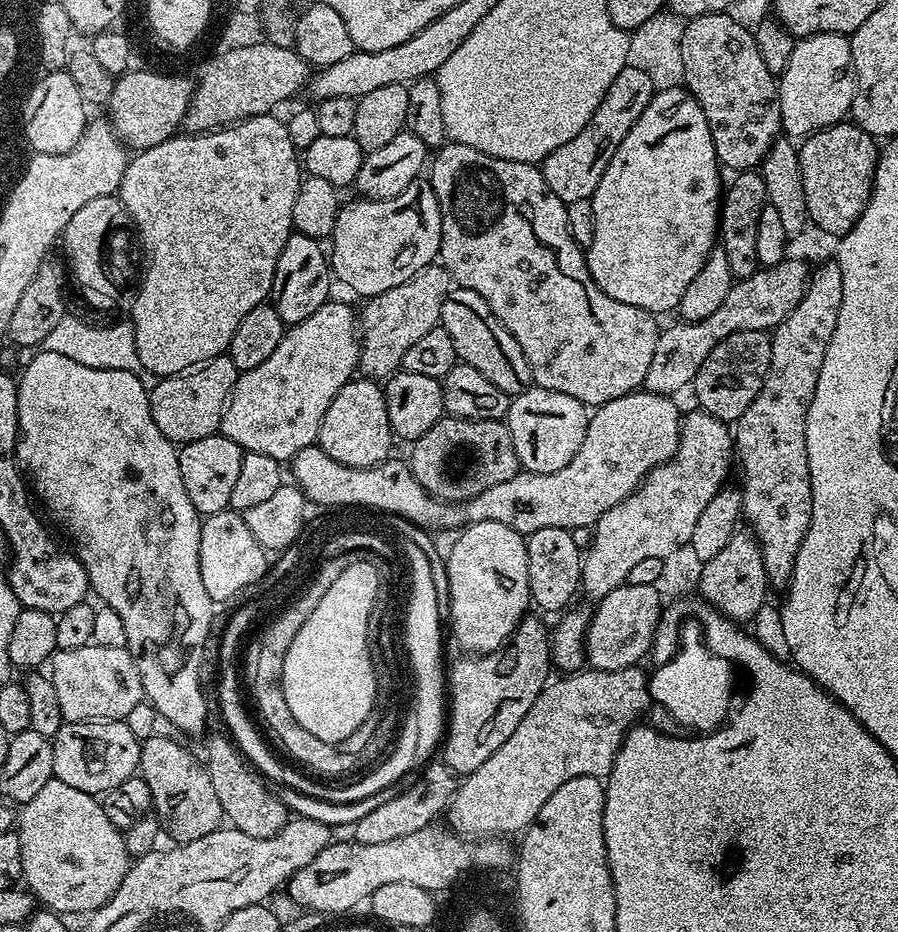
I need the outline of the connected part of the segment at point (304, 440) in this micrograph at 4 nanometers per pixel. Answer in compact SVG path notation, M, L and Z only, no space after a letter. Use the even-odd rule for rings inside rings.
M323 304L310 314L310 318L291 325L285 331L282 342L278 342L274 354L270 354L262 366L254 366L254 370L237 375L232 395L224 407L219 435L230 438L230 442L238 442L245 452L266 454L281 462L291 461L292 457L319 441L322 418L326 418L326 410L330 410L330 402L334 402L338 390L357 375L361 351L362 340L358 335L358 316L354 308L352 312L348 304Z

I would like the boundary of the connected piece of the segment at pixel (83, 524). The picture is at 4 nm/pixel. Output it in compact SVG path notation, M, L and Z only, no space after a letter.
M37 351L37 354L36 354L36 357L34 357L34 359L33 359L33 360L32 360L32 361L31 361L31 362L30 362L30 363L29 363L29 364L26 364L26 365L23 365L23 368L22 368L22 371L24 371L24 373L22 373L22 374L21 374L21 373L19 373L19 376L18 376L18 383L17 383L17 386L16 386L16 389L17 389L17 390L18 390L18 430L19 430L19 431L20 431L20 437L19 437L19 438L18 438L18 439L17 439L17 440L16 440L16 456L96 456L96 490L95 490L95 492L94 492L94 498L93 498L93 499L92 499L92 501L90 501L90 506L81 506L81 507L78 507L78 508L74 508L74 509L71 509L71 512L68 512L68 513L65 513L65 514L64 514L64 515L63 515L63 516L65 516L65 518L64 518L64 528L65 528L65 530L66 530L66 531L68 531L68 532L69 532L69 534L70 534L70 535L72 535L72 544L73 544L73 545L72 545L72 544L71 544L71 547L72 547L72 548L73 548L73 549L74 549L74 551L75 551L75 554L76 554L76 557L77 557L77 558L79 558L79 559L80 559L80 561L81 561L81 562L82 562L82 566L83 566L83 567L84 567L84 569L85 569L85 570L86 570L86 574L87 574L87 575L88 575L88 583L89 583L89 585L90 585L90 588L91 588L91 591L92 591L92 592L93 592L93 593L95 593L95 595L96 595L96 592L97 592L97 594L98 594L98 595L100 595L100 596L101 596L101 598L102 598L102 599L100 599L100 600L101 600L101 601L103 601L103 603L104 603L104 604L105 604L105 605L108 605L108 606L110 606L110 607L112 607L112 608L113 608L113 609L114 609L114 610L116 610L116 611L117 611L117 612L118 612L118 616L119 616L119 618L122 618L122 623L123 623L123 625L124 625L124 627L125 627L125 628L126 628L126 638L127 638L127 639L128 639L128 644L127 644L127 650L128 650L128 653L129 653L129 654L130 654L130 655L131 655L131 656L132 656L132 657L133 657L133 658L134 658L134 666L138 666L138 674L139 674L139 675L140 675L140 677L141 677L141 678L142 678L142 686L143 686L143 687L144 687L144 695L145 695L145 697L146 697L146 699L148 699L148 701L149 701L149 702L151 702L151 703L152 703L152 705L153 705L153 706L155 706L155 708L156 708L156 711L157 711L157 713L159 713L159 715L160 715L160 716L161 716L161 717L163 717L163 719L164 719L164 716L165 716L165 718L166 718L166 719L168 719L168 720L169 720L169 722L170 722L170 723L172 723L172 724L173 724L173 726L174 726L174 727L176 727L176 728L177 728L177 730L178 730L178 731L180 731L180 732L185 732L185 734L186 734L186 735L188 735L188 736L196 736L196 735L198 735L198 734L199 734L199 732L200 732L200 731L202 731L202 730L203 730L203 728L204 728L204 727L206 727L206 726L207 726L207 724L208 724L208 700L207 700L207 698L206 698L206 697L204 697L204 688L203 688L203 686L202 686L202 685L200 685L200 672L201 672L201 676L202 676L202 669L203 669L203 668L204 668L204 667L205 667L205 664L206 664L206 648L205 648L205 645L207 645L207 643L208 643L208 640L209 640L209 637L211 637L211 636L212 636L212 635L213 635L213 632L214 632L214 629L213 629L213 627L212 627L212 620L213 620L213 617L214 617L214 601L213 601L213 600L212 600L212 599L211 599L211 598L210 598L210 594L206 594L206 586L202 586L202 570L201 570L201 569L200 569L200 525L201 525L201 523L202 523L202 517L201 517L201 515L200 515L200 513L198 513L198 512L196 512L196 511L195 511L195 510L194 510L194 502L190 502L190 494L186 494L186 486L182 486L182 470L178 470L178 458L179 458L179 457L180 457L180 453L179 453L179 451L178 451L178 448L177 448L177 445L175 445L175 444L172 444L172 443L170 443L170 441L168 441L168 439L166 439L166 437L164 437L164 435L163 435L163 434L162 434L162 430L158 430L158 426L154 426L154 414L150 414L150 402L149 402L149 401L148 401L148 391L147 391L147 390L146 390L146 389L145 389L145 388L144 388L144 387L143 387L143 386L142 386L142 382L141 382L141 381L140 381L140 380L139 380L139 379L138 379L138 378L137 378L137 377L136 377L136 376L135 376L135 374L133 374L133 373L132 373L132 372L127 372L127 371L126 371L126 370L110 370L110 369L109 369L109 368L95 368L95 367L94 367L94 366L82 366L82 362L74 362L74 358L65 358L65 356L63 356L63 354L54 354L54 353L53 353L53 352L42 352L42 351Z

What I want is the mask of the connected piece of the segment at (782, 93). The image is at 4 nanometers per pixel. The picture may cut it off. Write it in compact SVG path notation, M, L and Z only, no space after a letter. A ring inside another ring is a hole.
M819 32L796 40L786 70L777 83L781 129L792 138L806 138L823 128L841 123L851 111L856 80L850 73L852 46L847 35Z

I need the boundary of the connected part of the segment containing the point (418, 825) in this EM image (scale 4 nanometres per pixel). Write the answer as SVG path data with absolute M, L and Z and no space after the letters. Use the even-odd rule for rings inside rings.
M443 762L429 763L423 769L424 777L417 782L413 788L408 788L405 792L397 791L378 810L366 814L354 825L355 843L373 844L374 842L390 842L394 838L406 838L406 834L414 834L414 830L422 830L433 823L436 815L443 813L448 805L452 803L452 798L456 794L458 787L457 773L453 772L447 764Z

